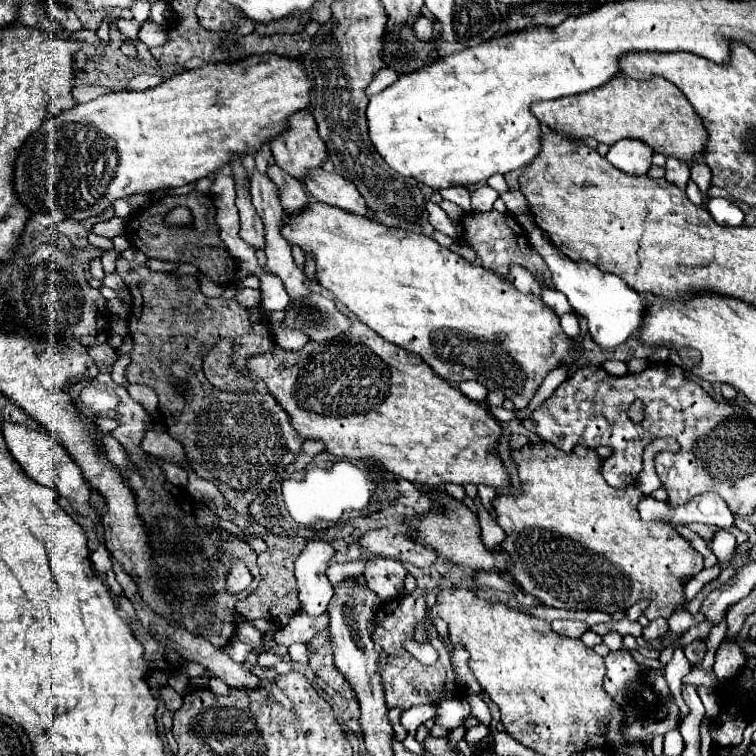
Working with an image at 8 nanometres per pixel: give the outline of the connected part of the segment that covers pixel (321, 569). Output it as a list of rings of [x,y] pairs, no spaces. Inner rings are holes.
[[[307,541],[307,547],[295,563],[301,611],[309,617],[321,617],[327,611],[333,585],[325,577],[333,547],[327,541]]]

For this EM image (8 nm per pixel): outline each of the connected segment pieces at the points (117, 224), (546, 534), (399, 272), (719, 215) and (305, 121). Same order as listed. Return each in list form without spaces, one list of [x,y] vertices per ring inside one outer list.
[[[113,217],[111,221],[95,223],[95,225],[93,225],[93,233],[95,233],[95,235],[101,235],[101,237],[107,237],[107,239],[113,239],[113,237],[117,237],[117,235],[123,235],[123,233],[125,233],[125,219]]]
[[[529,443],[521,449],[511,449],[511,459],[517,463],[517,471],[519,471],[519,479],[521,479],[521,493],[519,495],[499,495],[491,501],[493,505],[493,511],[495,511],[495,521],[497,525],[505,531],[505,539],[501,543],[501,547],[511,555],[515,567],[511,571],[511,575],[515,577],[515,581],[519,583],[519,587],[525,591],[525,593],[531,593],[535,597],[539,597],[545,605],[549,607],[557,607],[557,609],[595,609],[595,611],[603,611],[603,613],[609,613],[613,615],[615,611],[623,611],[623,609],[629,609],[631,605],[635,605],[637,601],[641,599],[651,599],[651,607],[645,611],[645,617],[649,621],[657,619],[657,617],[671,617],[671,613],[681,607],[685,603],[685,595],[683,595],[683,585],[681,585],[681,577],[685,575],[697,575],[701,569],[703,569],[703,557],[701,553],[697,553],[691,543],[687,539],[683,539],[671,525],[659,525],[659,523],[645,523],[641,517],[639,517],[639,511],[637,511],[637,503],[641,501],[643,493],[635,487],[635,485],[627,485],[623,489],[611,489],[601,473],[599,473],[599,465],[601,465],[601,459],[597,457],[597,453],[589,447],[575,447],[571,453],[565,453],[557,447],[553,447],[551,443]]]
[[[321,201],[307,203],[297,215],[285,215],[281,235],[289,245],[299,245],[305,255],[313,255],[315,281],[333,293],[351,315],[389,343],[419,355],[435,375],[451,385],[473,379],[489,391],[501,387],[505,397],[515,403],[515,409],[525,409],[551,369],[581,355],[581,347],[575,353],[569,351],[571,337],[561,331],[559,317],[541,299],[519,293],[505,277],[495,277],[479,265],[469,265],[425,235],[389,229],[369,217],[357,217]]]
[[[725,197],[709,199],[707,209],[709,209],[709,213],[713,215],[713,219],[719,225],[737,227],[743,224],[743,217],[745,215],[731,199],[725,199]]]
[[[309,109],[287,117],[285,133],[271,139],[269,147],[277,165],[299,181],[309,167],[321,167],[321,163],[327,159],[325,143],[317,133],[317,125]]]

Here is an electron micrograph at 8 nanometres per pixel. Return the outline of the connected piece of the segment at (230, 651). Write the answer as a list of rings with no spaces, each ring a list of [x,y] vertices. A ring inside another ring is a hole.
[[[233,640],[224,646],[225,652],[236,662],[243,664],[251,649],[249,644]]]

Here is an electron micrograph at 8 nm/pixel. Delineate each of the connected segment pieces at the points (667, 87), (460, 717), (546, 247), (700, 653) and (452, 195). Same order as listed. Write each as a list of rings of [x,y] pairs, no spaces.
[[[617,73],[605,85],[591,89],[583,95],[561,97],[555,101],[539,101],[531,105],[531,113],[545,123],[549,129],[565,135],[585,139],[591,137],[597,143],[615,145],[619,139],[641,139],[665,157],[679,157],[691,163],[703,151],[707,135],[691,103],[685,101],[683,93],[671,81],[653,77],[649,81],[637,81],[623,73]]]
[[[453,697],[453,699],[443,699],[437,705],[437,715],[435,715],[435,725],[451,731],[461,727],[467,717],[471,715],[471,705],[465,697]]]
[[[535,227],[527,237],[533,249],[541,253],[547,261],[555,289],[565,293],[571,307],[587,319],[589,333],[599,347],[613,349],[623,343],[623,331],[637,331],[647,309],[647,301],[639,293],[635,293],[621,277],[615,277],[613,273],[603,273],[595,269],[595,265],[591,265],[589,261],[571,261],[551,243],[551,239],[539,227]]]
[[[693,641],[693,643],[689,643],[685,647],[685,657],[687,657],[687,661],[691,665],[699,665],[703,661],[703,657],[705,657],[705,651],[707,651],[705,641]]]
[[[451,187],[451,189],[441,189],[439,191],[441,193],[441,197],[445,199],[445,201],[451,201],[451,203],[455,203],[455,205],[459,205],[461,209],[471,209],[469,207],[469,189],[465,189],[465,187]]]

